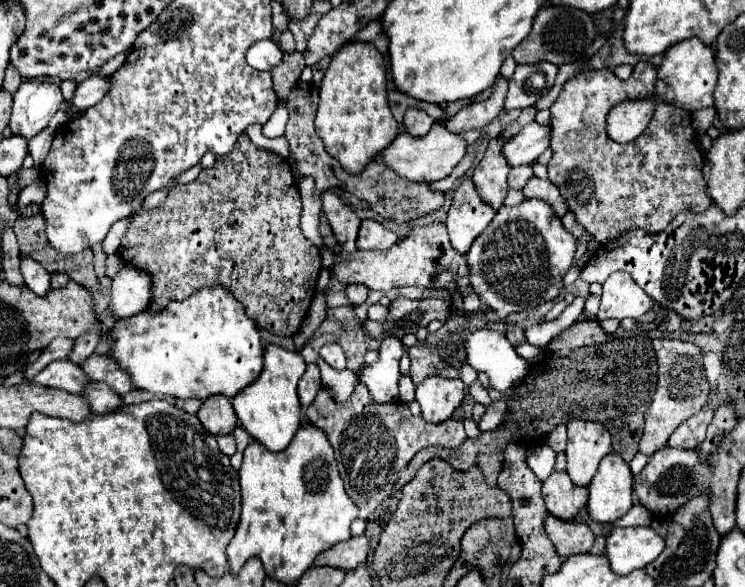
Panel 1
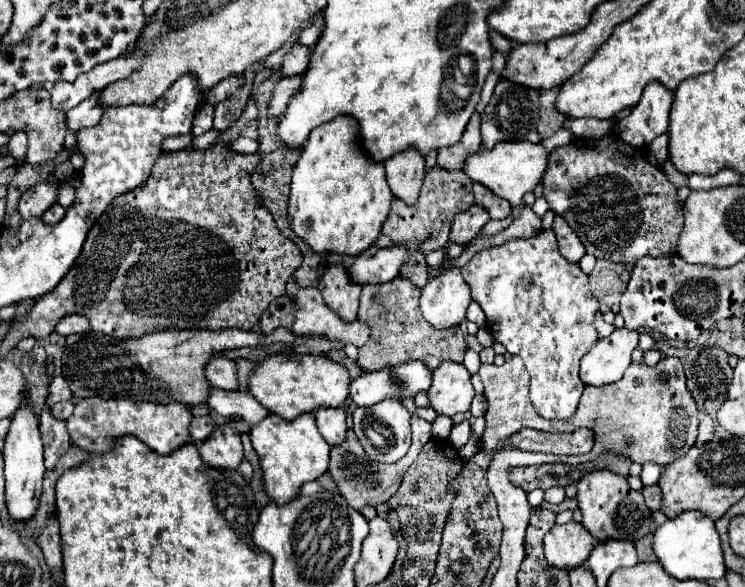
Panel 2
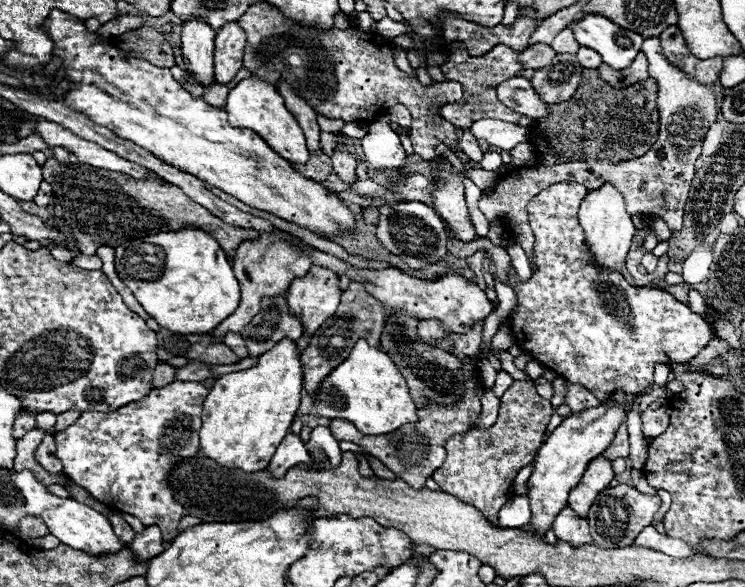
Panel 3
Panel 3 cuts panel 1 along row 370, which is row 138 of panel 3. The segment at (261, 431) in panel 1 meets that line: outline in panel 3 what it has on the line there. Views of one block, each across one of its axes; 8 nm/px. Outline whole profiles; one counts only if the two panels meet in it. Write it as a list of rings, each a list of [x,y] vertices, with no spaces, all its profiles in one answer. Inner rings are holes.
[[[254,76],[242,80],[234,90],[228,94],[226,102],[228,120],[236,128],[250,128],[254,130],[274,152],[278,152],[282,158],[290,160],[290,164],[306,164],[310,154],[306,150],[306,140],[302,134],[302,128],[298,126],[296,118],[286,110],[282,96],[274,86],[268,86],[268,82],[256,80]]]

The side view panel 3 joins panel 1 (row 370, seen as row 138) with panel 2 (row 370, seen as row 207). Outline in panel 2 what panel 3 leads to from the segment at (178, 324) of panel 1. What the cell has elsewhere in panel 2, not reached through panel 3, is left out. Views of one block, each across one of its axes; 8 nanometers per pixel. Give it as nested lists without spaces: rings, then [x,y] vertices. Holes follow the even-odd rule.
[[[272,354],[256,362],[250,378],[248,392],[268,410],[284,420],[294,420],[302,412],[314,412],[320,406],[342,406],[348,396],[350,374],[344,366],[332,362],[326,356],[304,354],[302,358],[290,358],[288,354]]]

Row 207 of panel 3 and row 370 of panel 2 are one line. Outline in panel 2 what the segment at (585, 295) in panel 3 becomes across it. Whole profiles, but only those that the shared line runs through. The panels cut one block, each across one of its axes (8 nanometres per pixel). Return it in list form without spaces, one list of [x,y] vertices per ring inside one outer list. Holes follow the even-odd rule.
[[[540,230],[532,238],[510,240],[478,252],[462,268],[462,276],[472,290],[472,298],[482,306],[494,340],[500,342],[510,354],[516,354],[524,360],[526,370],[532,378],[530,400],[536,412],[544,418],[570,418],[576,412],[584,388],[578,374],[580,360],[598,340],[598,334],[592,326],[594,312],[598,310],[598,300],[588,288],[588,276],[580,270],[578,264],[566,262],[566,258],[558,250],[552,230]]]

